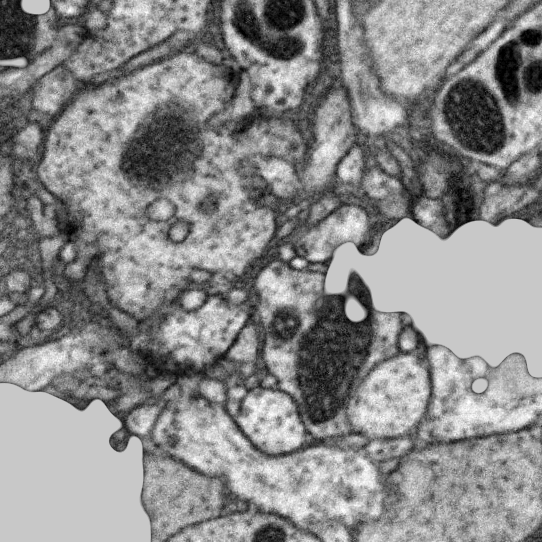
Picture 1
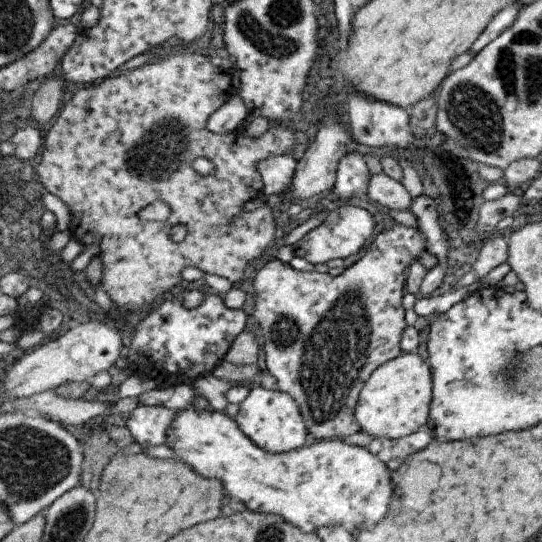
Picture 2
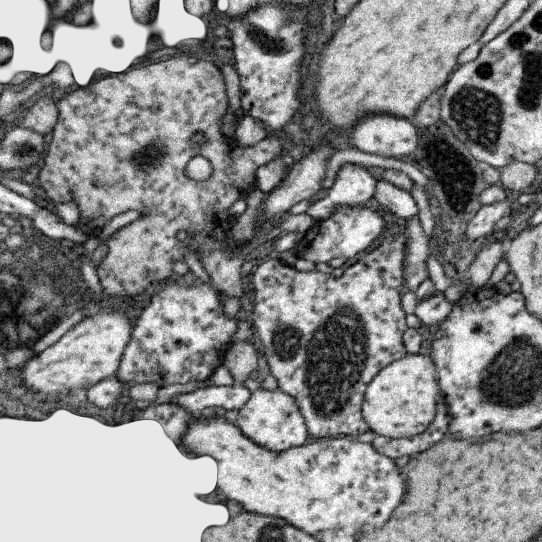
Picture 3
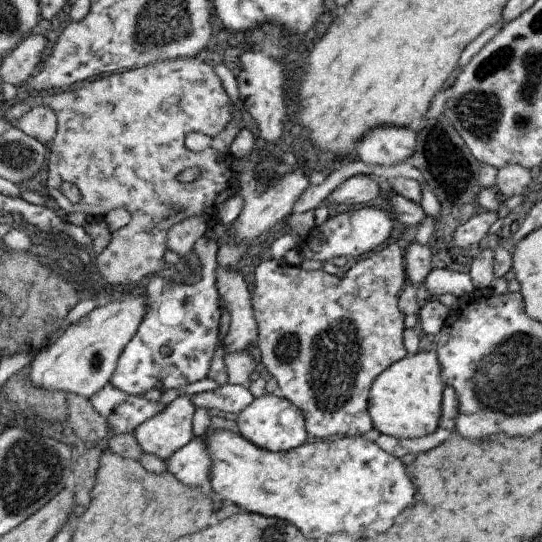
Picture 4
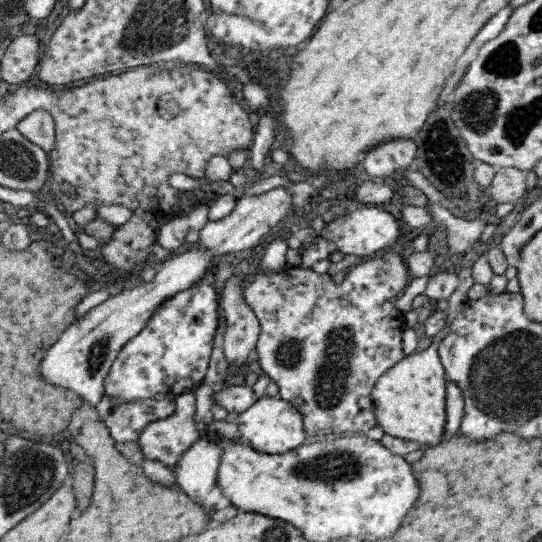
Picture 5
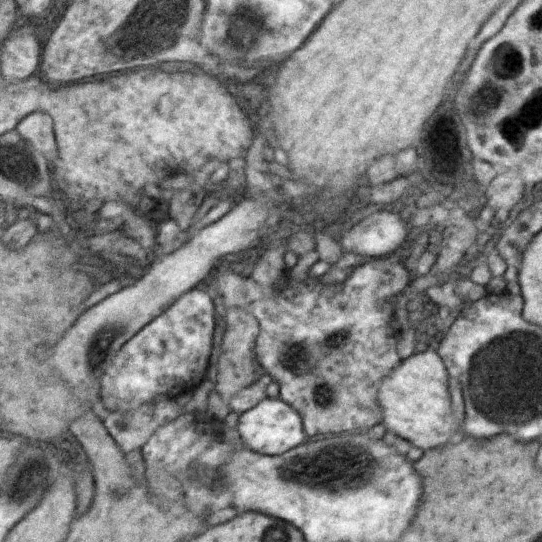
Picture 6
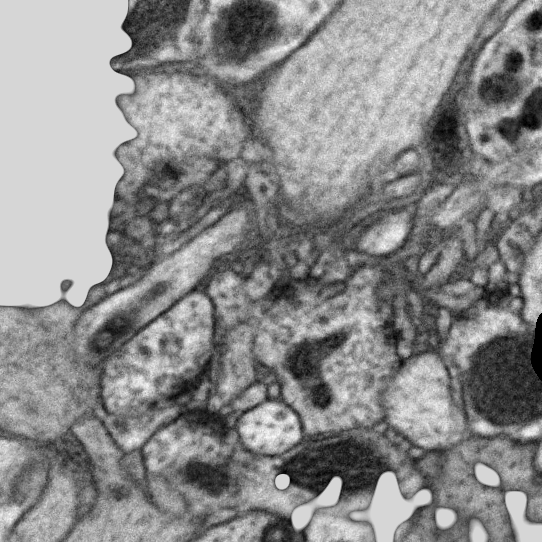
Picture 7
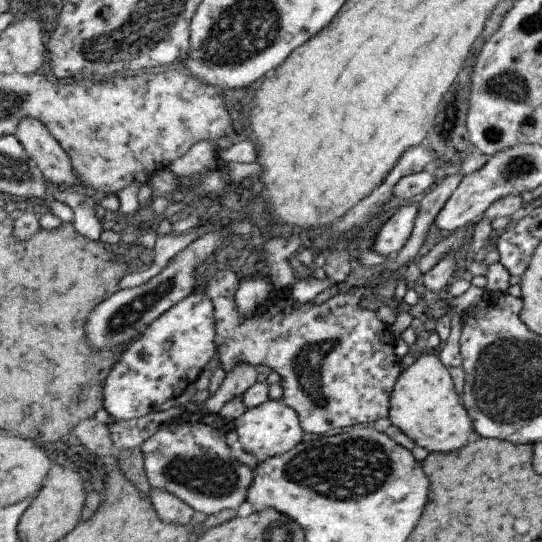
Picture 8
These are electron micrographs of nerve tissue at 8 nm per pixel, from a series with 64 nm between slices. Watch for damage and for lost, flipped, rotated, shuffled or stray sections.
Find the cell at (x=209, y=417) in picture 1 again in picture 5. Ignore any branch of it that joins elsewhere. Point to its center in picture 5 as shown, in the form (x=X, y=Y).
(x=348, y=486)

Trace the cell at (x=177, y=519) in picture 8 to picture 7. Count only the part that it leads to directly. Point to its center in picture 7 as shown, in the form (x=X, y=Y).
(x=173, y=500)

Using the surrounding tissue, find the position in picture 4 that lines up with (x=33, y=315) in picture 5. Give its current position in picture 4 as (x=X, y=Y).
(x=33, y=315)

